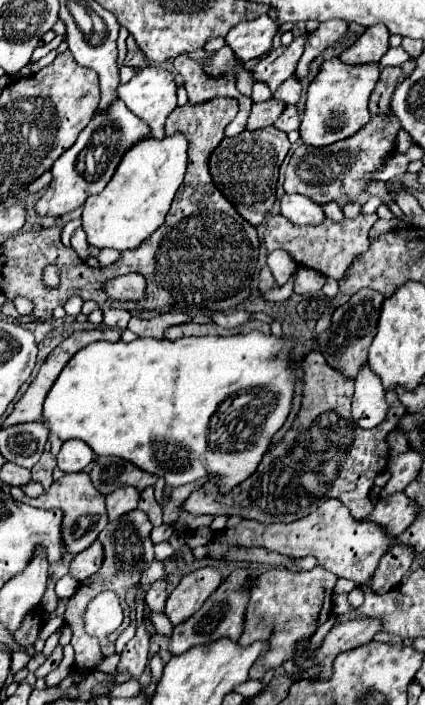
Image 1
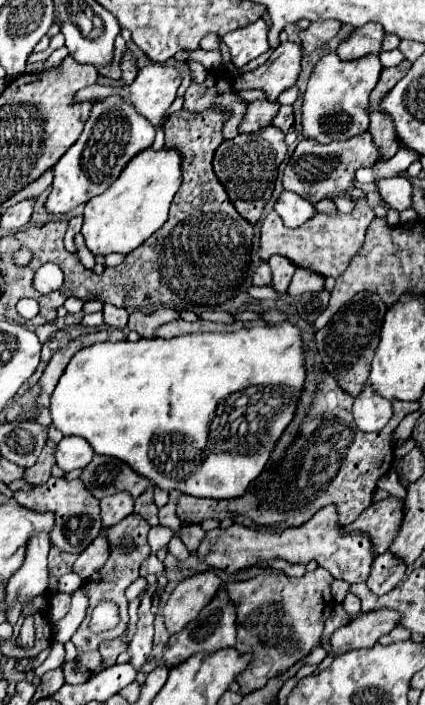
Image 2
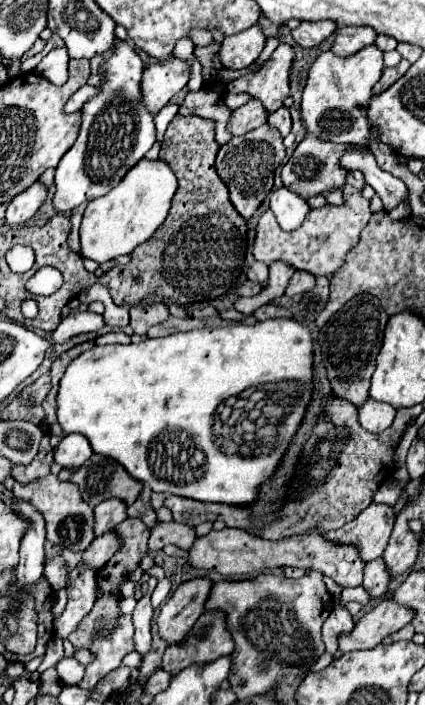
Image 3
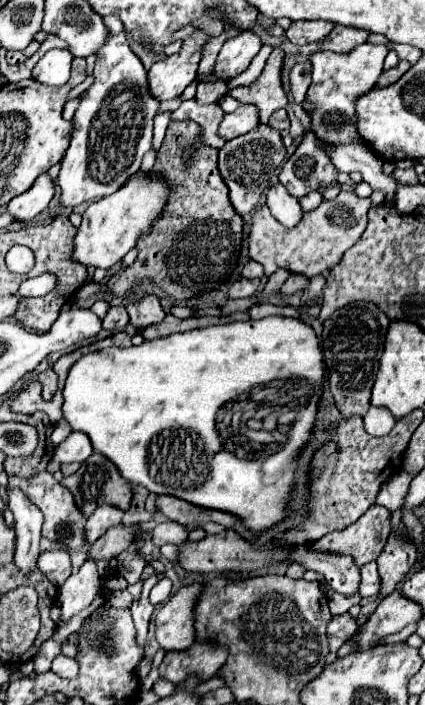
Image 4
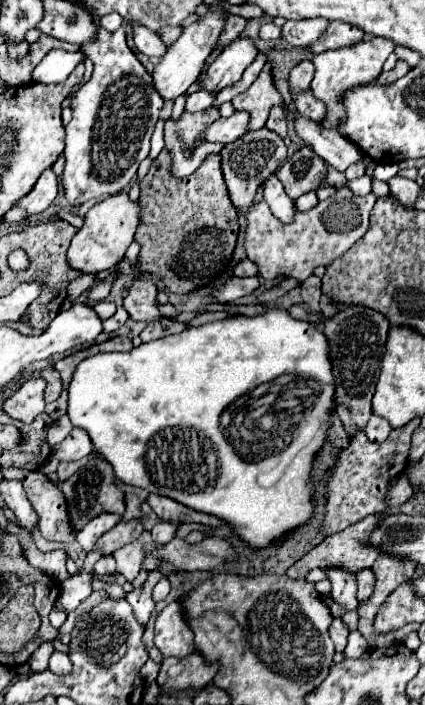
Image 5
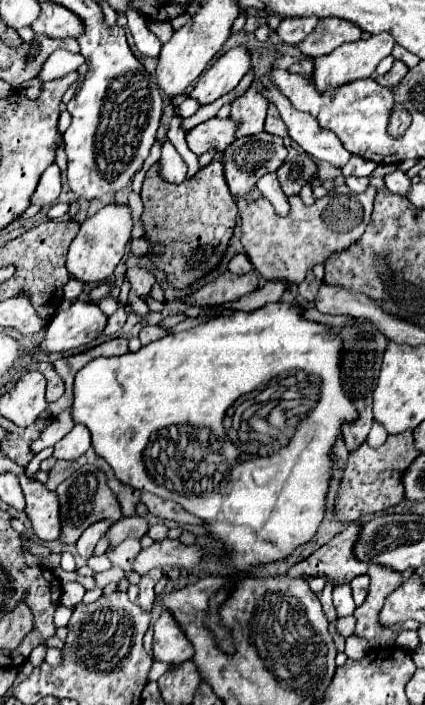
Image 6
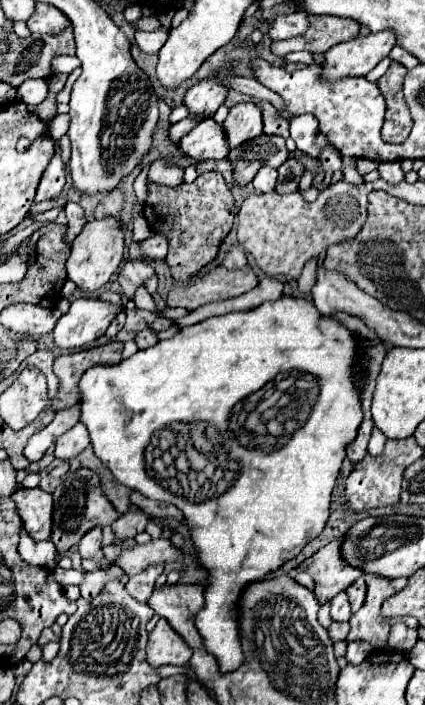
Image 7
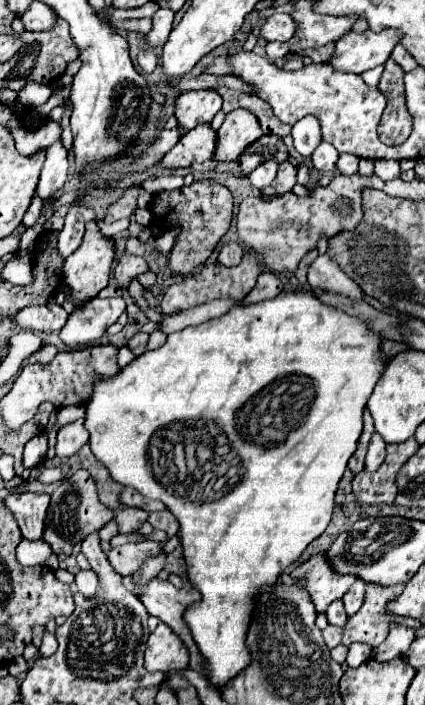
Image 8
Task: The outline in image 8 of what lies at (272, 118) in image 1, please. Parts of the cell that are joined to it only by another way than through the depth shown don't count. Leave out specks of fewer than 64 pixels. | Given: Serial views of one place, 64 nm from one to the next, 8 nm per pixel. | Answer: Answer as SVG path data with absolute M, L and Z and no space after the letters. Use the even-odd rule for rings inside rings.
M200 124L200 128L194 128L188 132L188 136L182 136L178 144L164 154L160 166L162 168L186 168L192 162L206 162L212 156L212 150L216 148L216 132L210 128L210 124Z

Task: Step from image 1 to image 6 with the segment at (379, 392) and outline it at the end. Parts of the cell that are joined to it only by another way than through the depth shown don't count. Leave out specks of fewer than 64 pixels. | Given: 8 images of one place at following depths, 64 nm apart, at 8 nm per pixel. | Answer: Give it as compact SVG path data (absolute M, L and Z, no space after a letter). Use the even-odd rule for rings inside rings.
M372 424L372 430L370 430L370 434L368 434L368 446L370 448L378 448L378 446L382 446L384 442L386 442L386 438L388 438L388 434L384 432L384 428L380 428L380 424Z

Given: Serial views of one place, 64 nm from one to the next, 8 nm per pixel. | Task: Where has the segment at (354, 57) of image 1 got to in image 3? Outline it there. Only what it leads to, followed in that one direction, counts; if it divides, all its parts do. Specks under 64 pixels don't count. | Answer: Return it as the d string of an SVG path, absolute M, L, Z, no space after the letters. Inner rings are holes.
M342 26L336 30L336 38L330 50L338 56L350 56L356 54L360 48L374 44L374 40L376 40L376 32L372 32L372 28Z

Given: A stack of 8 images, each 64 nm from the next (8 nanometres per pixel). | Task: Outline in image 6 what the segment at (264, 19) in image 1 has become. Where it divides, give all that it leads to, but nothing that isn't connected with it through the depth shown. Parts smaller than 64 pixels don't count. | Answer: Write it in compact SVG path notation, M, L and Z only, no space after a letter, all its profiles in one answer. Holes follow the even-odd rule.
M236 46L228 50L224 56L220 56L212 68L208 68L198 82L194 84L190 98L196 100L200 106L206 106L210 102L216 102L224 94L232 92L242 76L250 68L250 54L246 48Z

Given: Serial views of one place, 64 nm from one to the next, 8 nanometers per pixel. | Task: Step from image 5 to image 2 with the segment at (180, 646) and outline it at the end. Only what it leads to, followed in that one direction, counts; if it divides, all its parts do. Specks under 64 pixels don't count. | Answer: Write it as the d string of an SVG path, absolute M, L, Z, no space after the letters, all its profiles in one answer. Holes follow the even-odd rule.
M202 572L182 580L174 588L162 610L162 618L168 634L170 636L178 634L192 620L196 620L200 610L216 596L220 584L222 582L214 572Z

